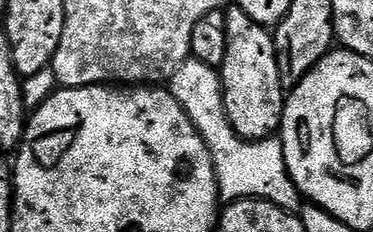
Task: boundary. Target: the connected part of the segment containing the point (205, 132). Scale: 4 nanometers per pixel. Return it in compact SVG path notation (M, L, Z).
M195 59L184 61L182 67L174 71L170 92L174 99L178 99L178 103L200 133L200 138L206 143L216 168L216 182L220 188L220 195L225 202L255 199L269 201L289 211L301 208L302 194L288 176L284 142L276 135L261 141L246 141L236 134L226 115L224 82L220 80L220 74L213 66Z

